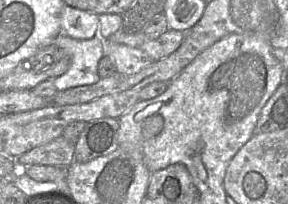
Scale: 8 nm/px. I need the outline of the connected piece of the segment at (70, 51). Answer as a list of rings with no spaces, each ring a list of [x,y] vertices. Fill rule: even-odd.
[[[60,34],[55,38],[53,44],[65,51],[71,59],[67,71],[53,80],[58,92],[78,86],[91,85],[100,79],[97,67],[104,56],[100,37],[78,40]]]

